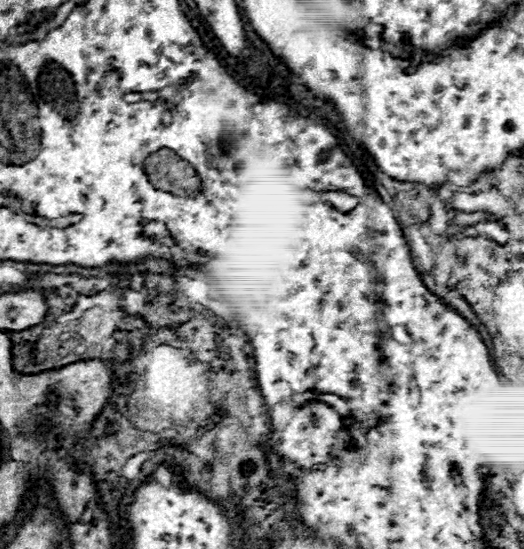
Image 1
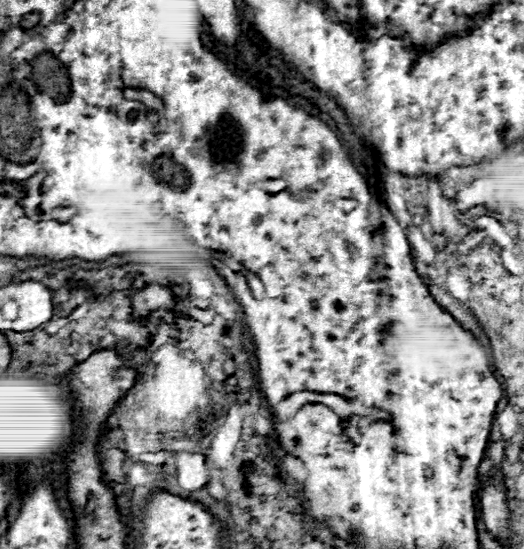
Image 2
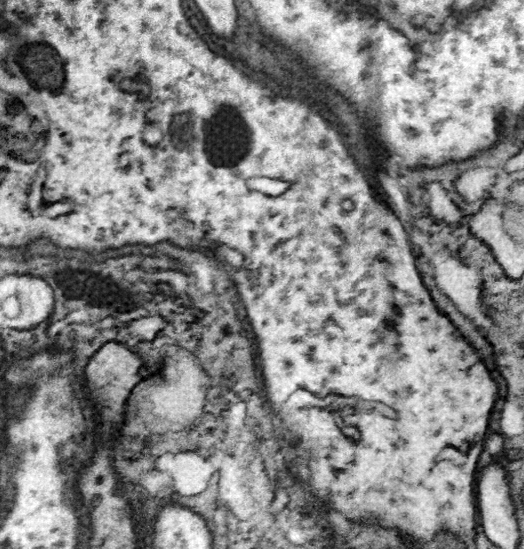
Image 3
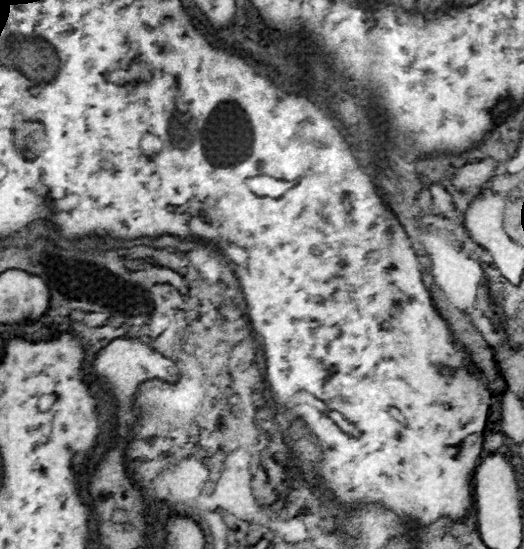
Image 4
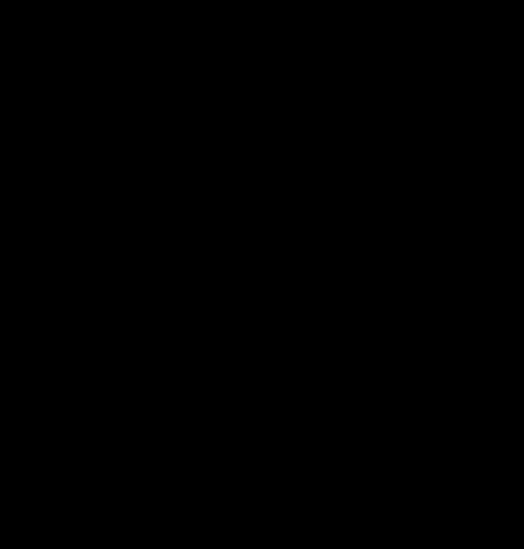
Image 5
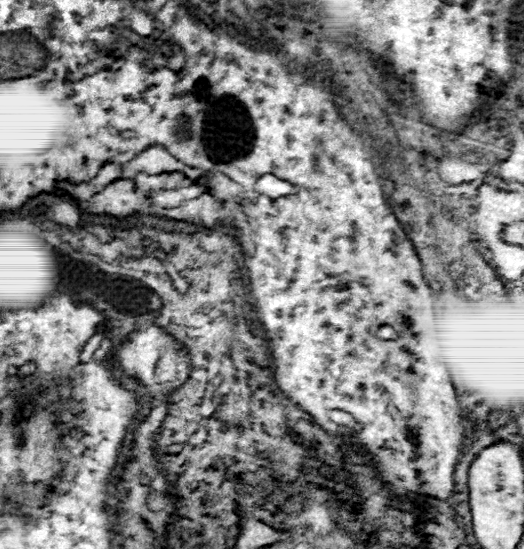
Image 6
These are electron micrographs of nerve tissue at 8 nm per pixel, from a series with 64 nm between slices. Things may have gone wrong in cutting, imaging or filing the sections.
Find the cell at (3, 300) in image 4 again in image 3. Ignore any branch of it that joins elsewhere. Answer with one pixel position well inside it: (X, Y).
(18, 302)

